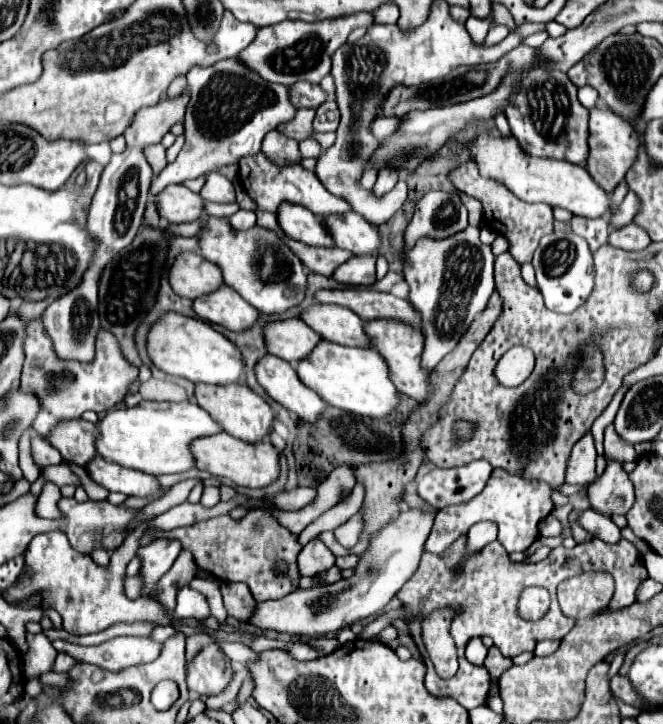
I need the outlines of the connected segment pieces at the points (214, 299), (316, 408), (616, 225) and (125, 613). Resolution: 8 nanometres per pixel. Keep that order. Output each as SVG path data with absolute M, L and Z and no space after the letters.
M220 287L212 295L204 295L192 303L200 319L222 325L230 331L246 331L258 321L258 311L248 305L232 287Z
M268 355L268 359L262 359L256 365L256 377L276 403L308 423L316 423L328 407L328 403L316 395L316 391L298 379L296 369L292 369L292 365L280 357Z
M628 191L628 195L624 197L624 201L620 203L618 211L608 219L608 229L612 231L612 229L620 229L620 227L628 225L628 223L634 219L636 211L638 211L636 193L634 193L634 191Z
M140 525L132 535L128 535L122 547L112 553L108 567L96 565L88 555L76 551L68 537L62 531L48 531L36 535L26 549L26 569L28 573L20 579L18 585L12 585L4 599L8 603L20 601L34 591L44 591L42 607L52 605L62 615L62 625L72 635L88 635L104 631L114 623L132 623L132 621L158 621L160 625L170 625L170 617L160 615L160 607L146 597L130 601L124 593L126 565L136 555L138 537L146 527Z

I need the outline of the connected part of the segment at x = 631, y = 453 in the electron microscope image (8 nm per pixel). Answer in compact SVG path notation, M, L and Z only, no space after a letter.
M608 425L604 431L604 451L606 451L606 457L618 459L618 461L636 462L639 457L633 445L627 446L627 443L618 437L618 433L614 431L614 425Z

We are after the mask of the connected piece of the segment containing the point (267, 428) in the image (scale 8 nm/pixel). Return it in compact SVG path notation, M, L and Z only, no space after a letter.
M198 383L194 397L196 397L196 403L204 411L208 411L226 429L228 435L234 435L236 439L242 439L246 443L258 443L258 441L266 439L272 433L272 427L274 427L274 421L276 421L276 413L272 411L272 407L260 395L256 395L246 385L216 387L216 385Z

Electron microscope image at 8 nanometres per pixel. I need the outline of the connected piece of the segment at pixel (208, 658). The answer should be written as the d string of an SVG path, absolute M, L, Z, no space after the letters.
M206 645L200 655L188 665L188 689L206 697L222 693L232 681L230 659L220 651L218 645Z

